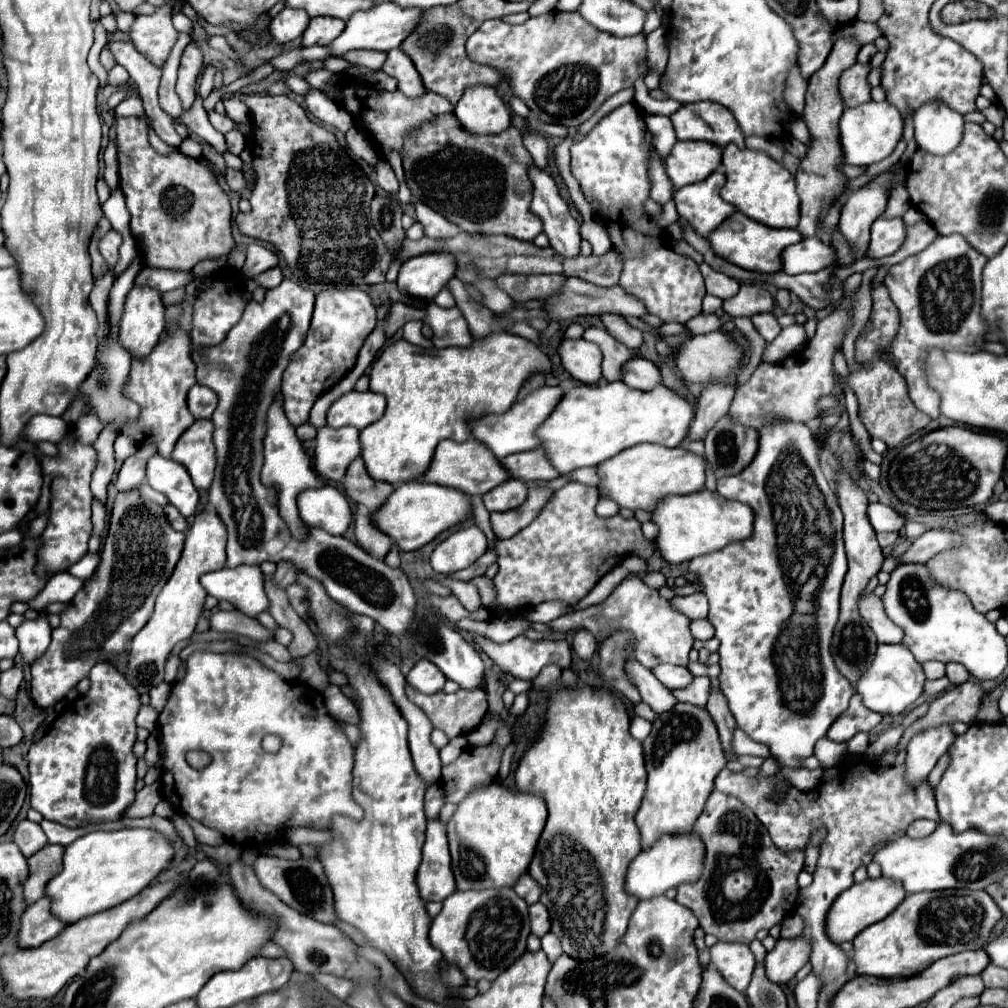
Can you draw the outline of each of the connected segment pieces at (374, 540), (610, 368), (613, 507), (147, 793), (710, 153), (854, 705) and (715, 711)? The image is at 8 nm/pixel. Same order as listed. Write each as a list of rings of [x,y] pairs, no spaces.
[[[360,511],[356,515],[356,541],[368,555],[376,555],[376,559],[384,559],[392,547],[392,541],[382,531],[376,531],[374,523],[370,521],[370,515]]]
[[[602,327],[586,329],[584,339],[592,341],[600,347],[600,351],[604,355],[604,359],[602,359],[604,379],[606,381],[620,381],[620,369],[634,353],[628,347],[624,347],[620,341],[616,341],[612,335],[608,335],[608,331],[604,331]]]
[[[600,497],[600,501],[598,501],[598,505],[596,505],[596,513],[598,513],[598,517],[614,517],[614,515],[618,515],[618,511],[620,511],[620,507],[614,503],[614,501],[608,501],[606,497]]]
[[[152,783],[148,787],[144,787],[142,791],[136,793],[134,803],[128,807],[128,811],[124,813],[124,817],[148,817],[154,813],[154,807],[160,801],[160,783]]]
[[[678,141],[666,159],[666,173],[676,189],[698,183],[722,165],[722,149],[714,143]]]
[[[852,695],[848,709],[832,723],[828,729],[830,741],[850,741],[860,731],[870,731],[882,721],[882,715],[876,715],[876,711],[868,711],[864,703],[860,703],[860,695]]]
[[[712,689],[710,697],[708,697],[708,703],[706,703],[706,709],[708,709],[708,713],[712,715],[712,719],[714,719],[716,727],[718,727],[726,757],[732,759],[734,755],[728,749],[730,749],[730,741],[732,741],[732,731],[736,729],[736,721],[734,721],[734,715],[730,713],[730,709],[728,709],[726,697],[720,691]]]

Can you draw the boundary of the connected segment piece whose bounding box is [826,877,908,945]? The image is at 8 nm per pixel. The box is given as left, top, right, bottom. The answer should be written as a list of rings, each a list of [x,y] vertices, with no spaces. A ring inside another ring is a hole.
[[[884,877],[854,883],[850,889],[840,893],[840,897],[834,901],[834,905],[828,911],[828,919],[826,919],[828,937],[838,945],[844,941],[852,941],[862,929],[888,917],[904,901],[906,895],[908,893],[900,887],[900,883],[892,883],[892,879],[884,879]]]

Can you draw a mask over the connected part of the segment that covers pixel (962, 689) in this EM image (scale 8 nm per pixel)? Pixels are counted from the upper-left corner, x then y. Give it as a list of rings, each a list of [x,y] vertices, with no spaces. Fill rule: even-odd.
[[[970,679],[968,683],[964,683],[960,687],[952,687],[952,689],[944,691],[930,703],[928,713],[904,731],[904,735],[898,741],[898,745],[894,747],[894,751],[900,753],[902,749],[906,749],[908,741],[916,733],[922,733],[926,729],[940,727],[940,725],[952,725],[956,721],[974,723],[982,697],[984,697],[984,691],[980,689],[980,685],[974,679]]]

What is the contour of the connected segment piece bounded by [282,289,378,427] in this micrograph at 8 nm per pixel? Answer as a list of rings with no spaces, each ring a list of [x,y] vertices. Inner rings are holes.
[[[326,289],[316,295],[308,337],[294,353],[282,379],[282,409],[294,427],[306,423],[314,401],[352,371],[360,347],[376,323],[376,309],[370,297],[360,289]]]

